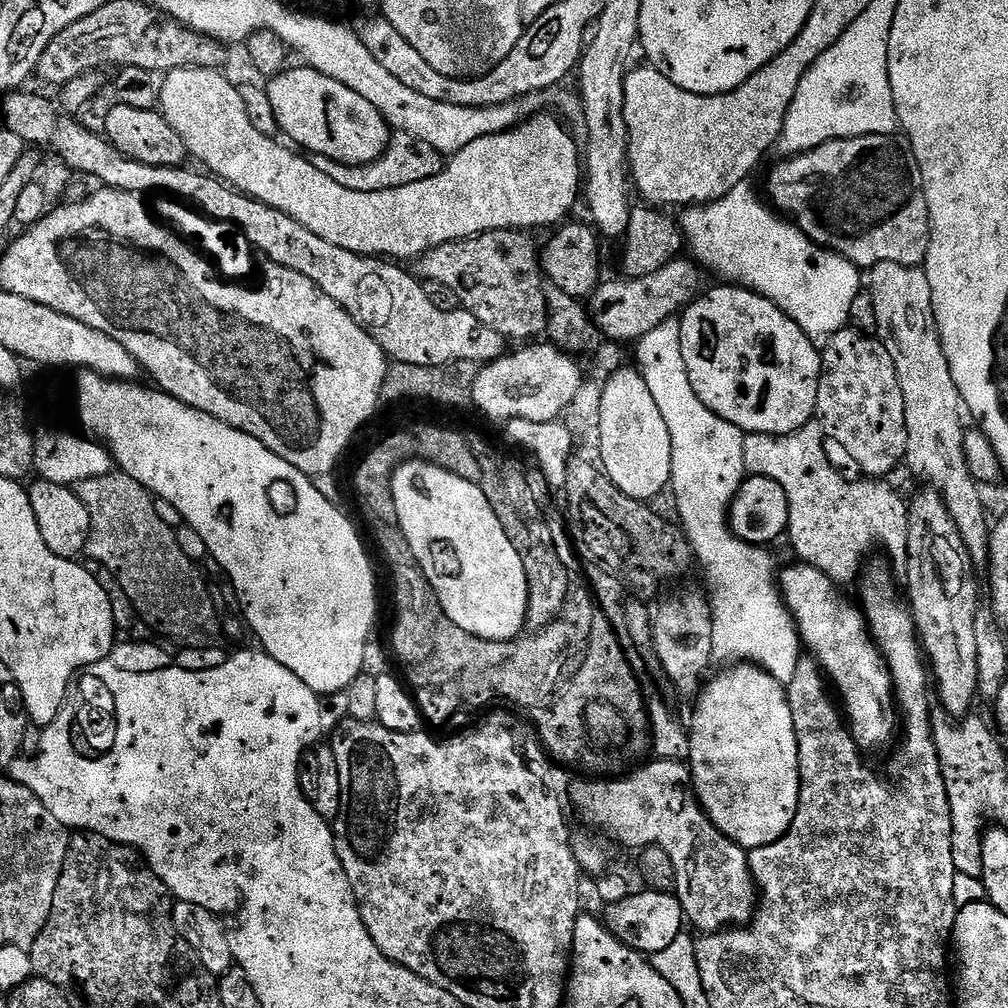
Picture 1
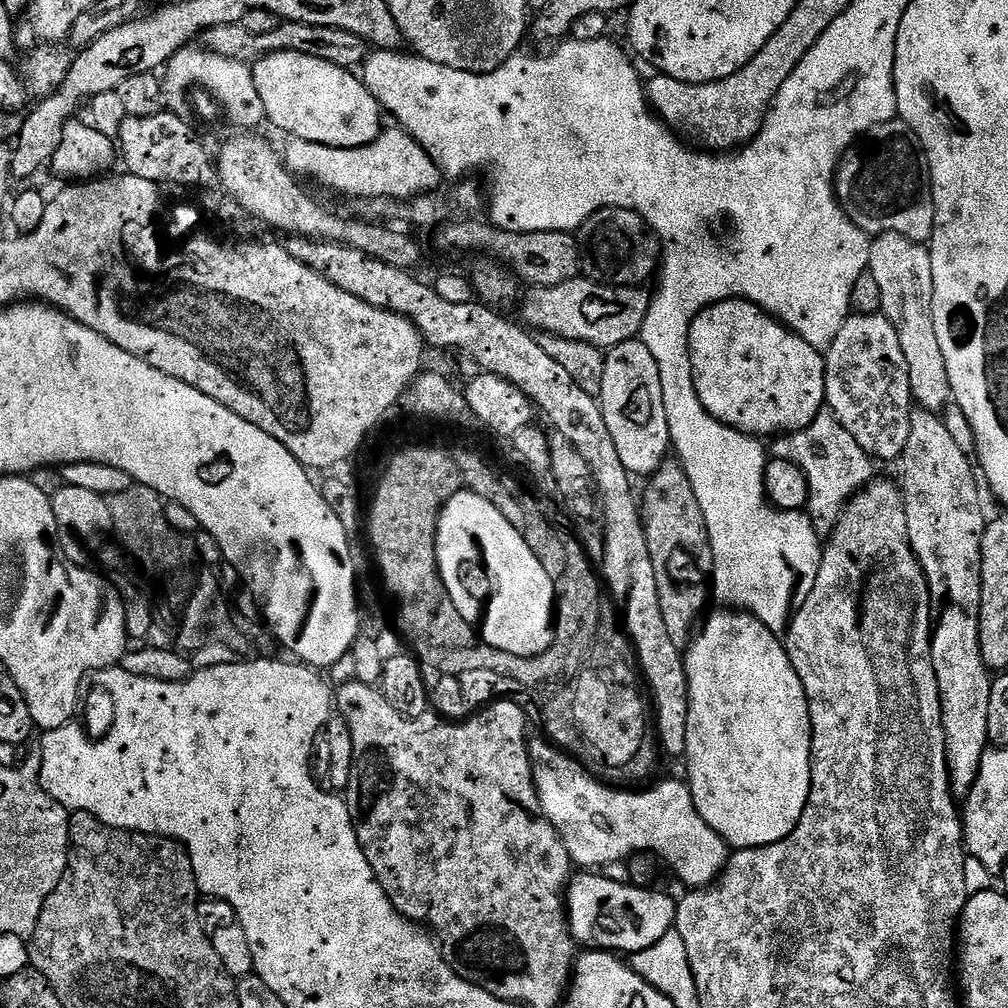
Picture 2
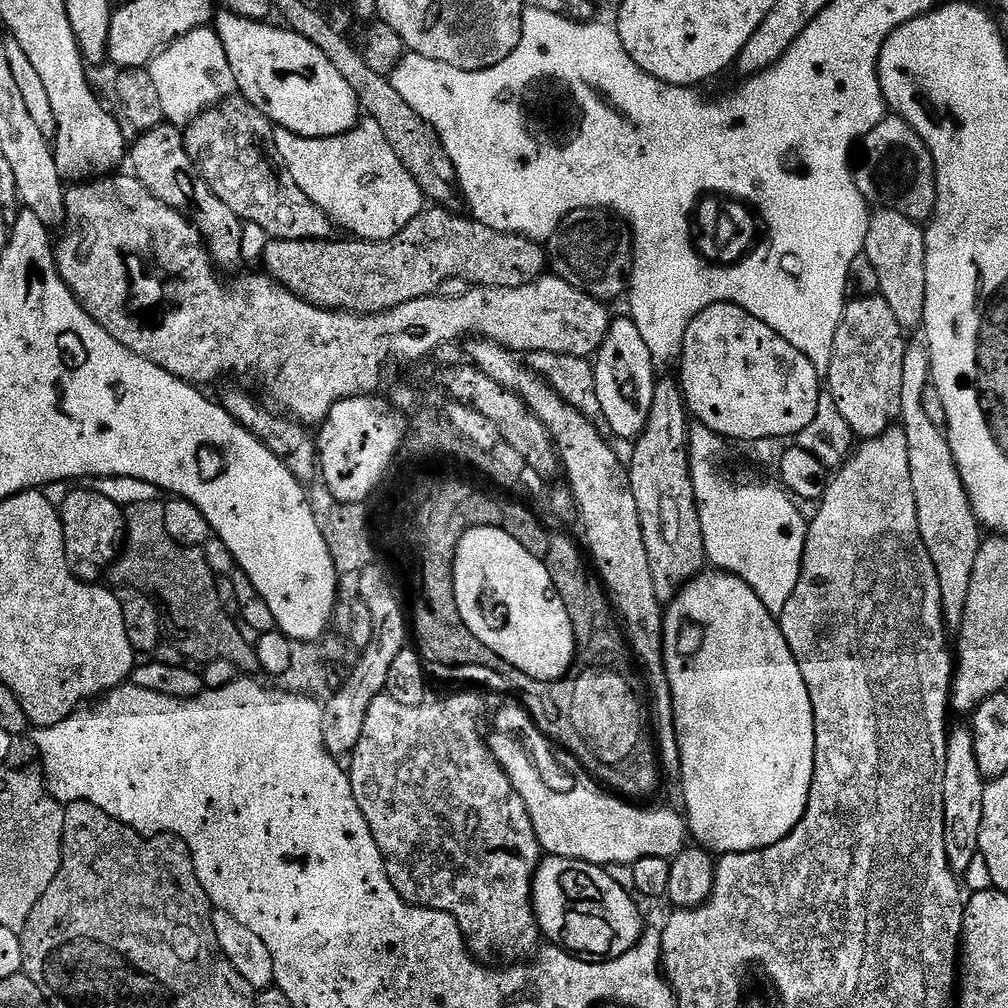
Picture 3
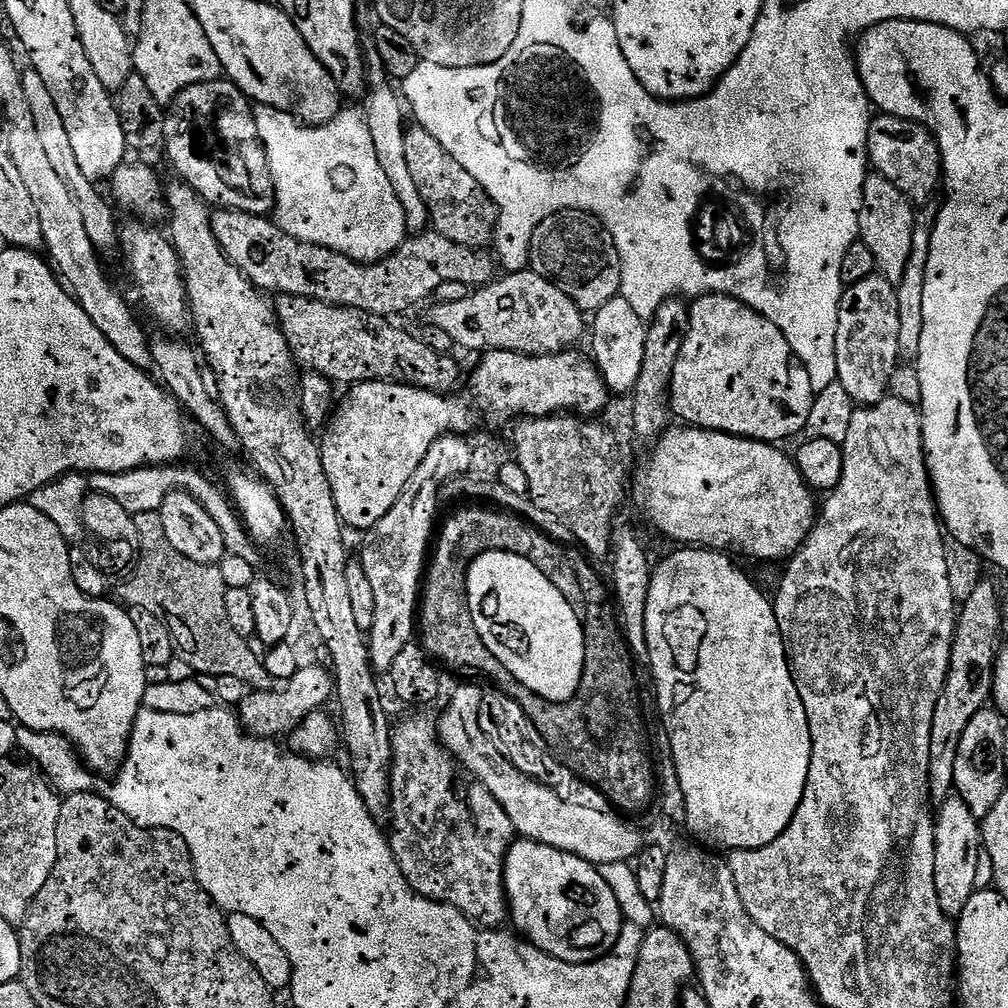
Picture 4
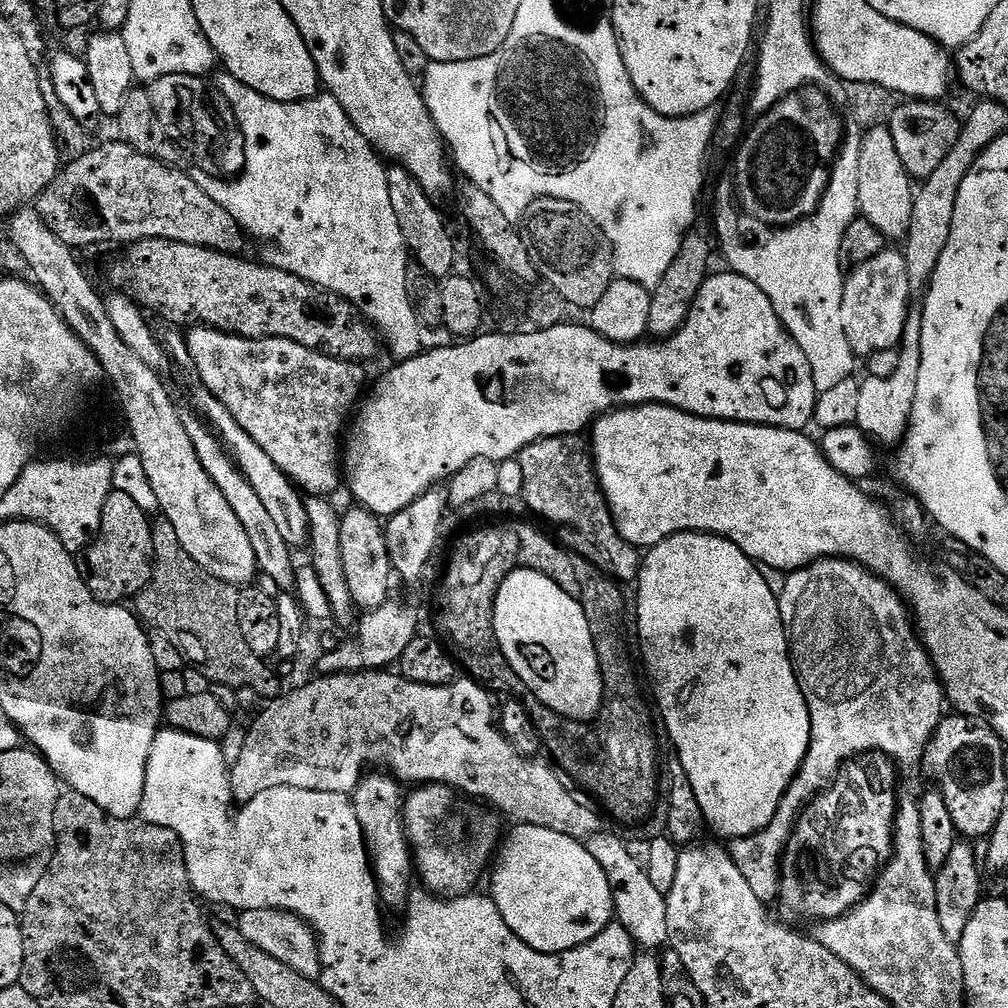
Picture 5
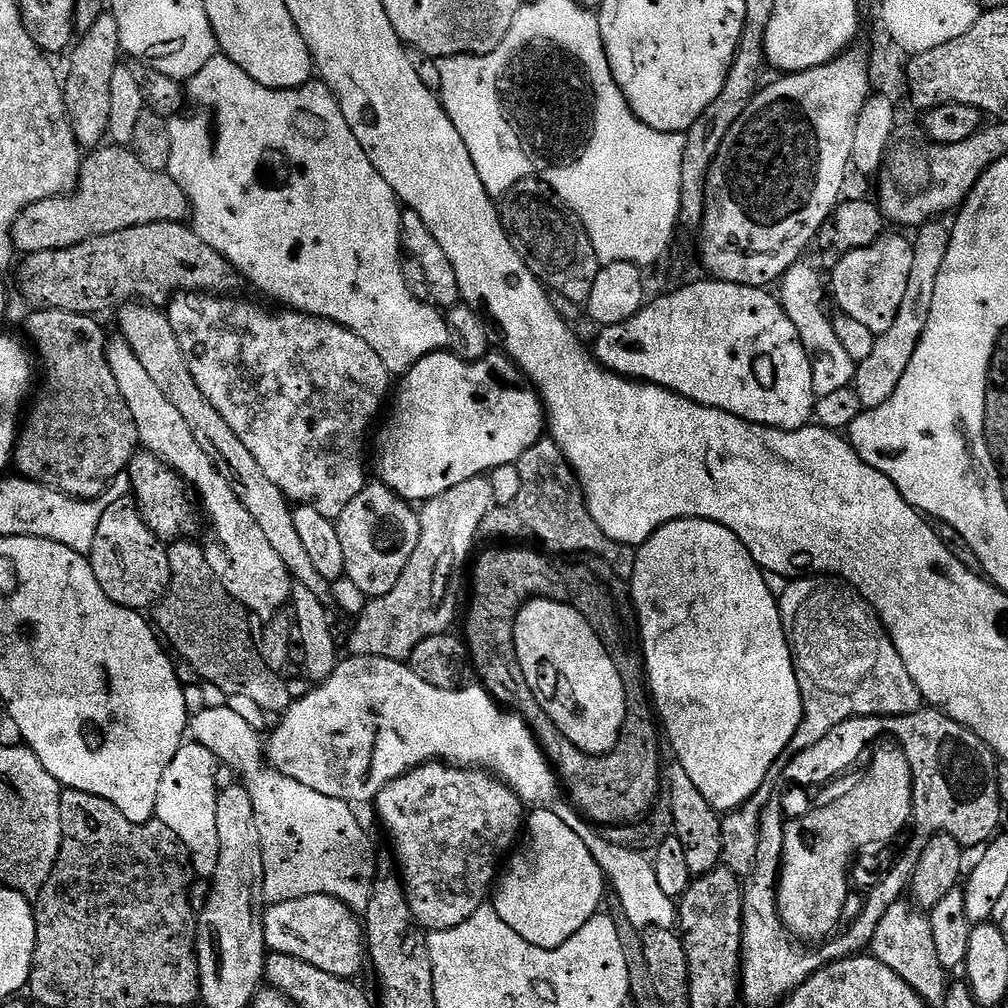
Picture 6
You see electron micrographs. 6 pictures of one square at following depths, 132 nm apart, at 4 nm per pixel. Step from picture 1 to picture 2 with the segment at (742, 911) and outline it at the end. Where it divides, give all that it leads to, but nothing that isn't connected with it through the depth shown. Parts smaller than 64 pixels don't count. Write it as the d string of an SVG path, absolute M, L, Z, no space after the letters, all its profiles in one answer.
M546 749L534 752L534 760L540 763L532 773L532 781L536 783L536 793L544 816L554 826L560 841L566 846L568 856L573 865L584 870L600 870L603 864L616 864L627 861L635 853L649 853L663 859L676 871L676 876L688 890L699 890L716 883L728 863L729 845L698 814L692 801L692 792L683 779L664 780L653 786L649 792L619 792L619 787L609 786L599 779L593 778L583 764L567 754L560 754L555 760Z

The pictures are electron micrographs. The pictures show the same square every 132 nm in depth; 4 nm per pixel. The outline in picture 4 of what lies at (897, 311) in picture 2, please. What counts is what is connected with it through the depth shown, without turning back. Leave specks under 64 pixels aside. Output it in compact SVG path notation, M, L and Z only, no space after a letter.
M870 174L864 179L864 210L860 213L859 239L870 246L879 275L885 276L892 284L899 284L906 274L906 262L910 262L910 246L914 246L916 213L913 201L879 174Z

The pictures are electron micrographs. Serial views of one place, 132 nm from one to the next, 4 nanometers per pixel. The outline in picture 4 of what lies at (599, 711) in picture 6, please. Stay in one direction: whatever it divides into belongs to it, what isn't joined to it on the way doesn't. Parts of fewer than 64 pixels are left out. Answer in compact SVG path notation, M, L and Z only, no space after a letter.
M485 552L479 553L469 563L468 574L472 578L472 611L477 612L480 628L496 648L499 661L507 666L513 679L552 704L574 698L578 690L576 680L580 680L580 628L576 628L576 620L572 620L572 612L568 612L568 604L548 588L548 580L532 568L531 562L524 564L524 560L516 560L516 556L487 556Z

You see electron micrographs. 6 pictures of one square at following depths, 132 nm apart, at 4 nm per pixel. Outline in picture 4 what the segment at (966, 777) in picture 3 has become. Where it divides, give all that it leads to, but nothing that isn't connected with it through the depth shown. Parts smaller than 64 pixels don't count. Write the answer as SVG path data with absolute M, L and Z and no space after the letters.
M953 794L948 800L939 805L936 817L936 849L934 850L934 884L938 890L938 902L942 910L950 918L959 918L962 910L966 910L966 902L977 892L976 879L980 876L980 864L982 868L982 824L970 810L966 801L959 795Z

